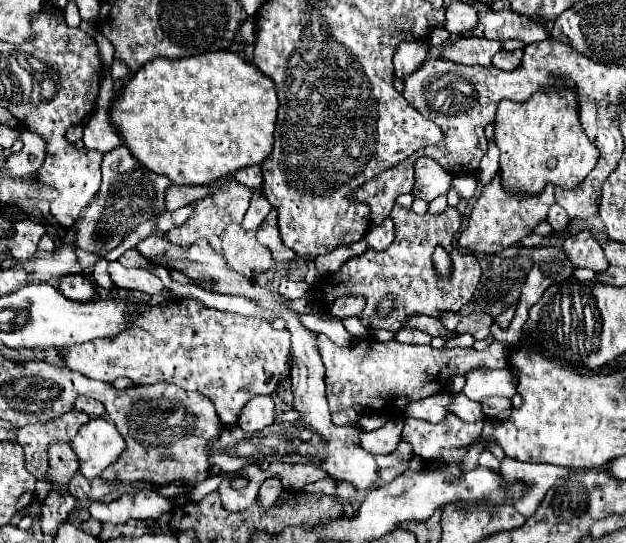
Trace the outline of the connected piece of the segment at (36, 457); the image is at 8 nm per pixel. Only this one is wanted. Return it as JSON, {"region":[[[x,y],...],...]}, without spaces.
{"region":[[[70,410],[68,414],[54,418],[44,424],[32,424],[16,428],[18,444],[26,454],[26,468],[38,480],[46,476],[48,470],[48,446],[54,442],[70,442],[82,424],[90,420],[88,414]]]}

